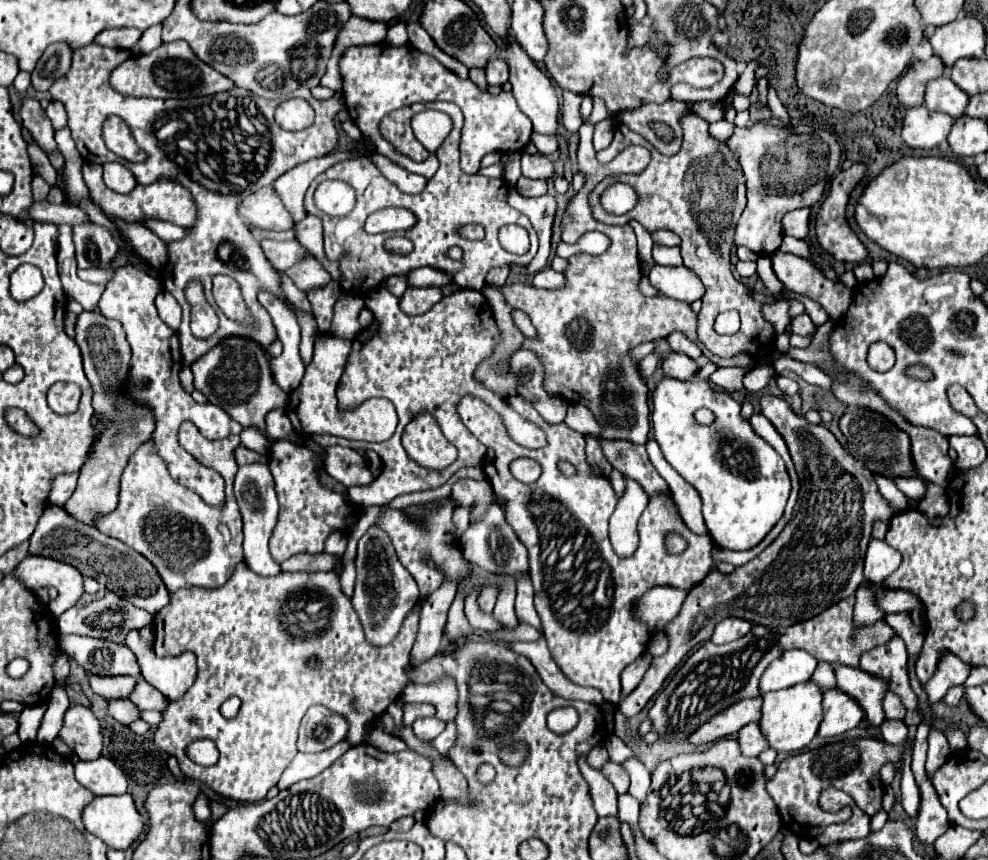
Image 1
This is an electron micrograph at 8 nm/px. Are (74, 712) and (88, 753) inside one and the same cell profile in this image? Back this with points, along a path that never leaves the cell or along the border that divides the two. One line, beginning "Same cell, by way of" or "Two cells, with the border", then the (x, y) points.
Same cell, by way of (85, 719)

